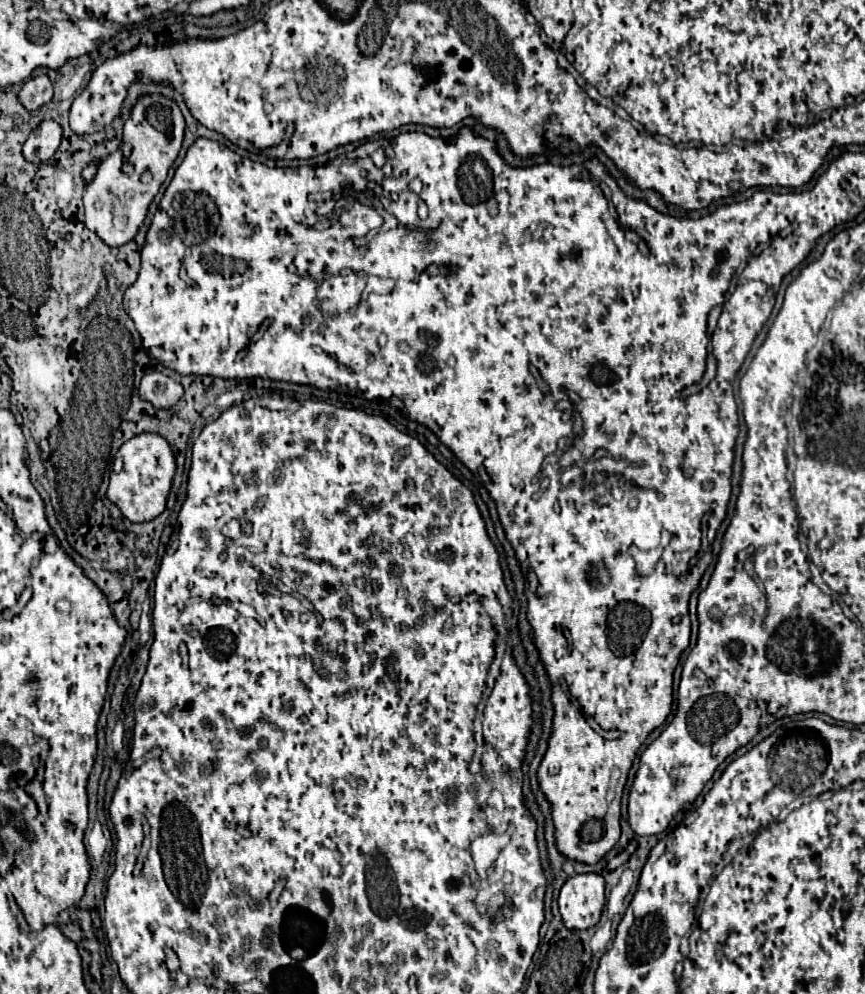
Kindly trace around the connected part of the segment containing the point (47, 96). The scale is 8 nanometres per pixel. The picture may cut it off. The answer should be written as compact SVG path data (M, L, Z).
M46 75L34 77L30 81L24 83L24 87L18 93L20 103L24 105L24 109L28 111L36 111L42 105L46 105L52 99L52 83Z

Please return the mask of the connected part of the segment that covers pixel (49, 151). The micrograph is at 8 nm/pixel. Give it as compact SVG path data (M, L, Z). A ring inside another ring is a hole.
M42 121L26 139L22 155L30 163L44 163L52 159L62 139L62 127L56 121Z

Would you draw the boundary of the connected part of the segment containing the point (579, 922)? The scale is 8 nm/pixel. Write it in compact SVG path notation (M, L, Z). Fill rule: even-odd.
M596 873L570 877L558 897L560 917L566 929L590 929L598 923L604 909L604 879Z

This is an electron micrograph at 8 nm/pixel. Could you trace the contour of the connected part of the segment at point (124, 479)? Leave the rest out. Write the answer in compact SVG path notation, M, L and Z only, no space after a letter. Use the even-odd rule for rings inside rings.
M146 433L126 441L118 453L124 461L124 467L120 473L110 475L110 485L106 493L108 499L118 505L122 515L132 523L144 523L158 517L166 507L166 497L176 471L176 461L170 445L160 435Z

